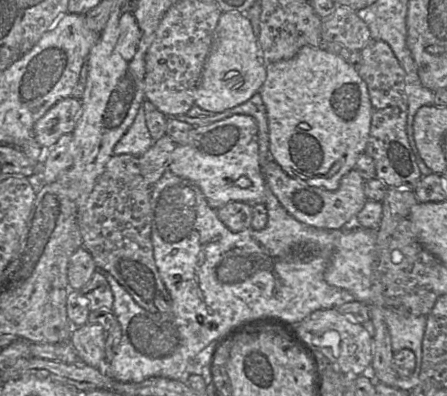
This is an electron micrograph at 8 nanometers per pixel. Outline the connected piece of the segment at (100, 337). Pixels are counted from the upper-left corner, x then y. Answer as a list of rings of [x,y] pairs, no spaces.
[[[88,324],[72,329],[70,344],[87,365],[100,368],[104,365],[106,332],[99,324]]]

